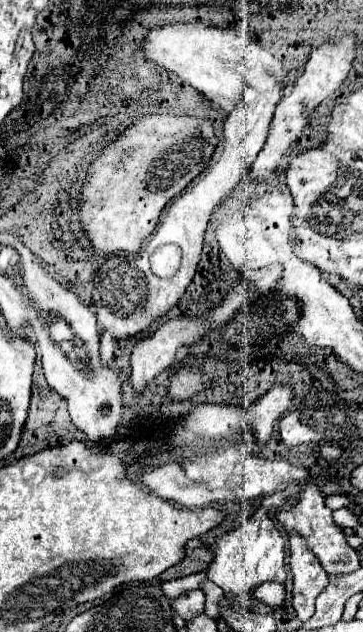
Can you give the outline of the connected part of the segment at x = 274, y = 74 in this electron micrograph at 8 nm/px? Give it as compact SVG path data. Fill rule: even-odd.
M200 23L186 25L164 25L162 29L150 29L144 45L148 59L176 73L180 79L190 83L202 95L206 95L216 105L238 107L238 99L246 85L256 87L256 91L272 91L278 79L286 79L286 69L282 61L272 57L266 49L254 43L248 35L238 35L232 29L206 27ZM216 79L216 91L212 95L212 81Z

